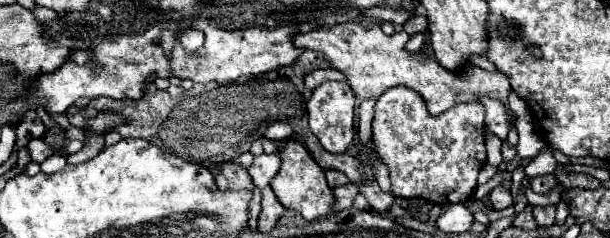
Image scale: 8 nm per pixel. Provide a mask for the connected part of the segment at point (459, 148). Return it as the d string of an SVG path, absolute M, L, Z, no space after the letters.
M390 87L384 91L374 105L374 121L372 121L372 137L376 143L376 151L382 161L390 169L392 191L398 197L412 199L424 197L426 201L446 207L452 203L464 203L472 197L478 181L478 173L486 163L484 149L484 107L480 103L458 103L444 111L438 117L432 117L426 109L422 95L418 95L410 87Z

